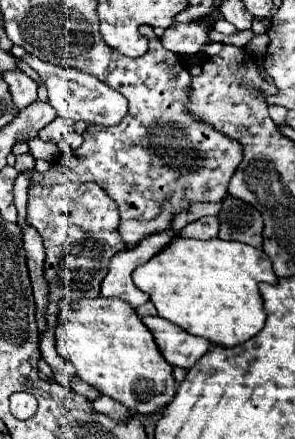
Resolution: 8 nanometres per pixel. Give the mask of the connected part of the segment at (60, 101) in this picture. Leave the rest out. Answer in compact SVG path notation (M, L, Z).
M24 54L22 60L32 70L38 72L42 84L48 90L48 102L56 108L58 116L68 118L72 122L84 120L86 124L96 122L96 124L102 124L102 126L114 126L116 122L120 122L124 118L124 114L128 110L128 100L118 90L112 90L108 84L100 82L98 78L92 78L90 74L84 74L84 72L66 70L66 68L60 68L60 66L46 64L32 54Z

